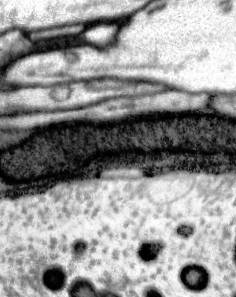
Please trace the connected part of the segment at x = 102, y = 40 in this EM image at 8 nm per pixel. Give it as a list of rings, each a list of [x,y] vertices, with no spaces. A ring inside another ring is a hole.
[[[96,22],[96,24],[88,26],[78,36],[78,40],[86,42],[86,44],[92,44],[92,46],[98,46],[98,48],[104,48],[104,46],[112,44],[112,40],[116,38],[118,28],[120,28],[118,22]]]

